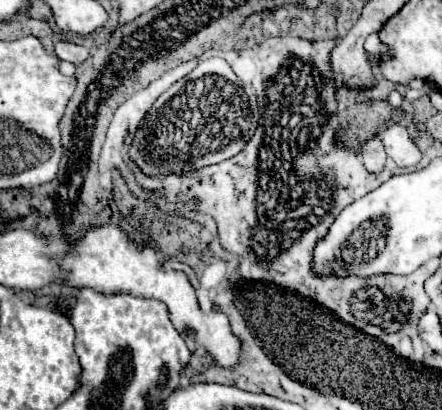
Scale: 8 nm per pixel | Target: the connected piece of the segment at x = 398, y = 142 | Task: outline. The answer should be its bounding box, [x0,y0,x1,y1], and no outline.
[381,123,422,173]

